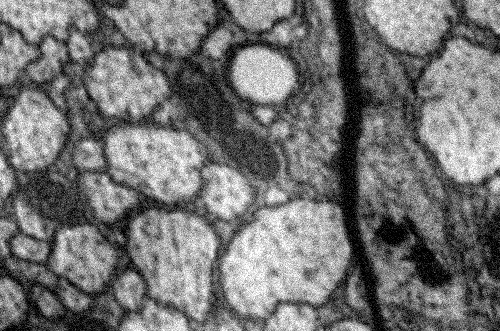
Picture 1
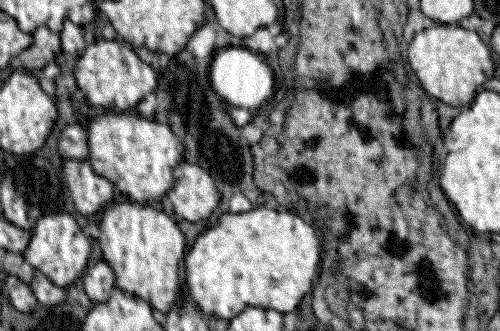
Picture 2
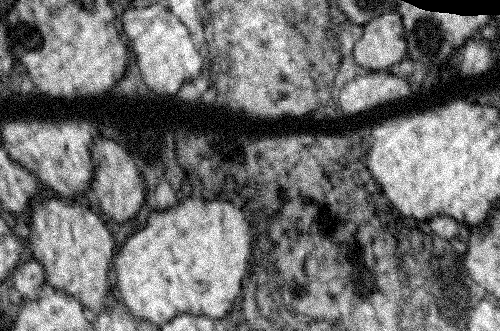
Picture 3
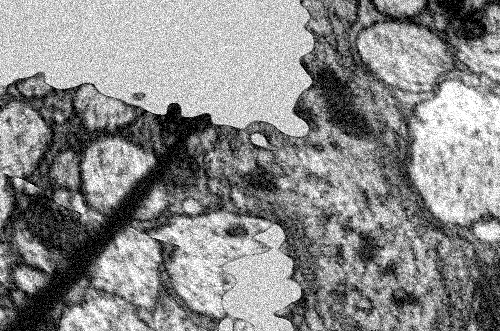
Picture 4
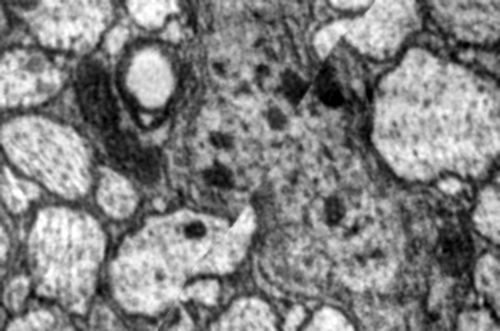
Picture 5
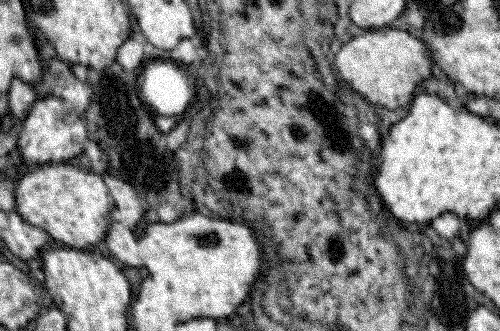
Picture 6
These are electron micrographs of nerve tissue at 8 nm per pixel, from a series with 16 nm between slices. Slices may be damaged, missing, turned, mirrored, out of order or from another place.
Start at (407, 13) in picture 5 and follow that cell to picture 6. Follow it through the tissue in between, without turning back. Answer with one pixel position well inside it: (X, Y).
(383, 65)

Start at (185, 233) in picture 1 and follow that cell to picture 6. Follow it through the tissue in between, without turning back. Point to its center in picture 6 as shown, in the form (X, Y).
(91, 288)

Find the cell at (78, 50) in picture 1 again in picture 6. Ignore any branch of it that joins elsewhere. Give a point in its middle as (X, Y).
(22, 96)

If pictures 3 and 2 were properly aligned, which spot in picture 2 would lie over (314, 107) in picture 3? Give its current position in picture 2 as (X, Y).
(382, 65)

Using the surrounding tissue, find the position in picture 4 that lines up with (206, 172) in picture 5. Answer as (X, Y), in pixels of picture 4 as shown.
(249, 174)

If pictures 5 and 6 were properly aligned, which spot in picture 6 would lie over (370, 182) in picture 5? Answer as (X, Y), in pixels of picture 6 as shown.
(370, 222)

